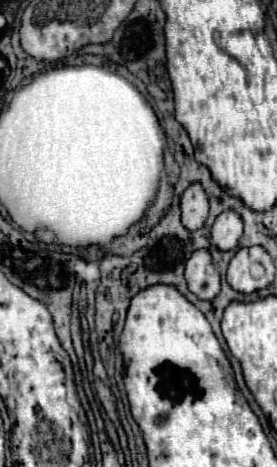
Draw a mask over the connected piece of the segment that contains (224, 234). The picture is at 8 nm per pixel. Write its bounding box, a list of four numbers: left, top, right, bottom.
[210,211,242,251]

